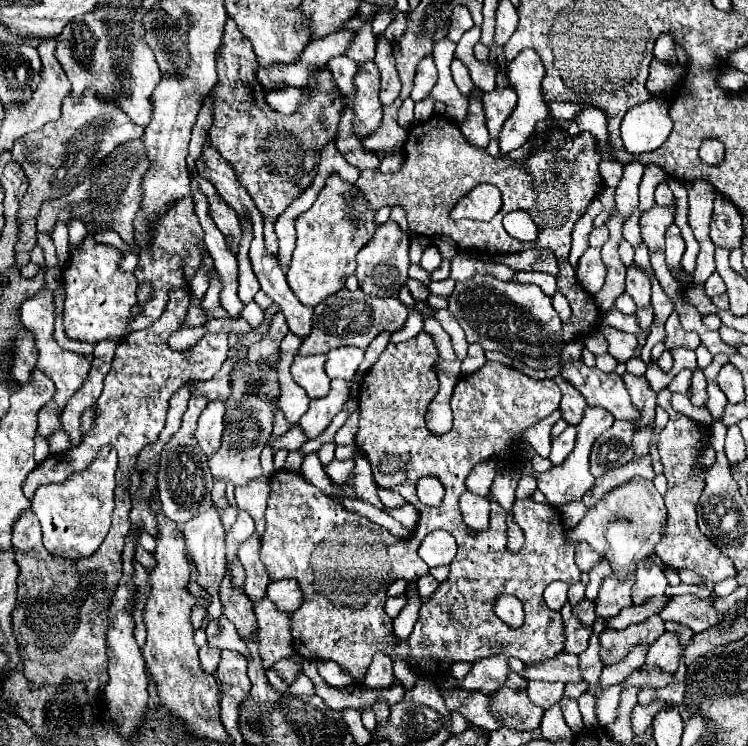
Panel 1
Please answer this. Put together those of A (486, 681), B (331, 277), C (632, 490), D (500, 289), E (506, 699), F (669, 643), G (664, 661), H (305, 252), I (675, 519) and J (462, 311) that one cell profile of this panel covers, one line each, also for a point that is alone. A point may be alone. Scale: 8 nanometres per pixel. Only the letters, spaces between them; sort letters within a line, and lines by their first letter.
A
B H
C
D J
E
F G
I

